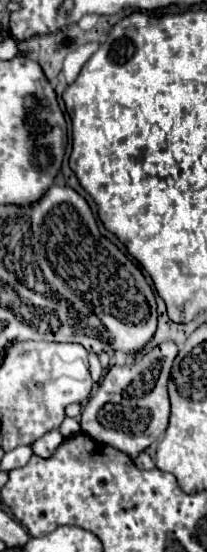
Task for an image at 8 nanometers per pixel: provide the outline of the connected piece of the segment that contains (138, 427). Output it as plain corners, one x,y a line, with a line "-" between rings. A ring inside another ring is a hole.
161,343
151,353
143,353
131,367
109,367
99,391
89,397
81,413
81,431
91,439
111,445
131,459
137,459
169,427
169,371
177,357
175,343

